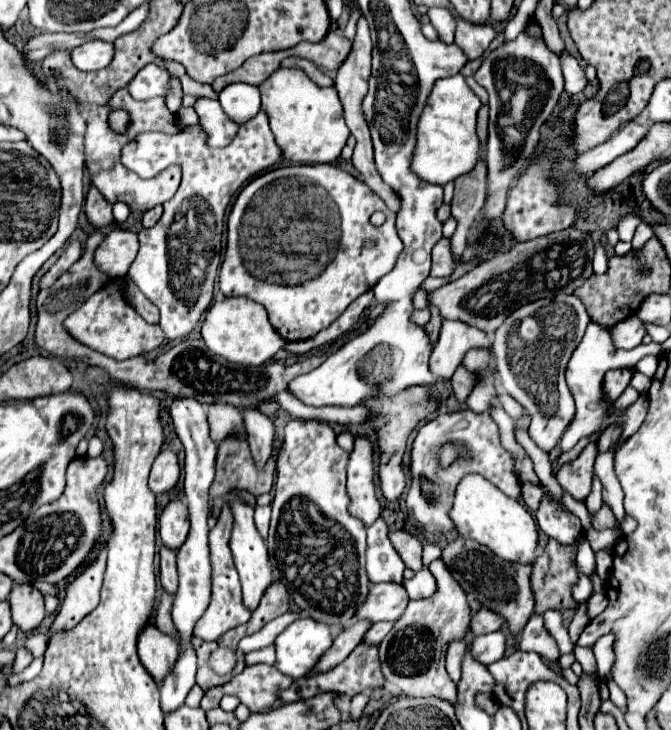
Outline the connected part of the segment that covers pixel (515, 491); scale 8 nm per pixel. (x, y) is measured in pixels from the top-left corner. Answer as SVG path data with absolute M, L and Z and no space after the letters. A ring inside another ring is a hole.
M470 409L456 411L456 413L446 413L438 415L436 419L428 421L418 429L418 435L414 439L412 451L410 451L412 463L412 479L408 485L406 493L406 505L412 521L416 521L418 527L422 527L428 533L442 535L454 529L454 523L448 517L448 511L452 507L452 495L462 479L462 475L468 473L480 473L488 481L492 481L496 487L500 487L508 497L520 497L520 481L514 473L514 461L508 451L502 449L500 435L498 435L498 425L494 425L494 419L490 413L474 413ZM452 441L458 451L464 451L464 455L458 457L456 463L442 467L438 461L438 449Z

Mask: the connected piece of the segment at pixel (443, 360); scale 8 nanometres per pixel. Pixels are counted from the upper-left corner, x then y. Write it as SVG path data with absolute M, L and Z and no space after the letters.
M444 319L440 329L440 341L430 355L430 369L434 369L434 373L440 377L452 377L468 349L482 349L488 345L490 341L484 331L464 321Z

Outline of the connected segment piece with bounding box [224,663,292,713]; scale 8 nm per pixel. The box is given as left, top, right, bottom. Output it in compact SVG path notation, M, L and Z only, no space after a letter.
M248 665L240 675L224 685L226 695L236 695L250 711L258 713L278 701L278 693L292 685L292 677L284 677L272 665Z

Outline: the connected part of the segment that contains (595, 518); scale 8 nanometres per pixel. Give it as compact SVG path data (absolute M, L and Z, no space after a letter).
M602 505L602 509L600 509L596 515L592 515L592 525L594 525L594 529L598 529L598 531L616 527L616 517L614 517L612 509L610 509L608 505Z

